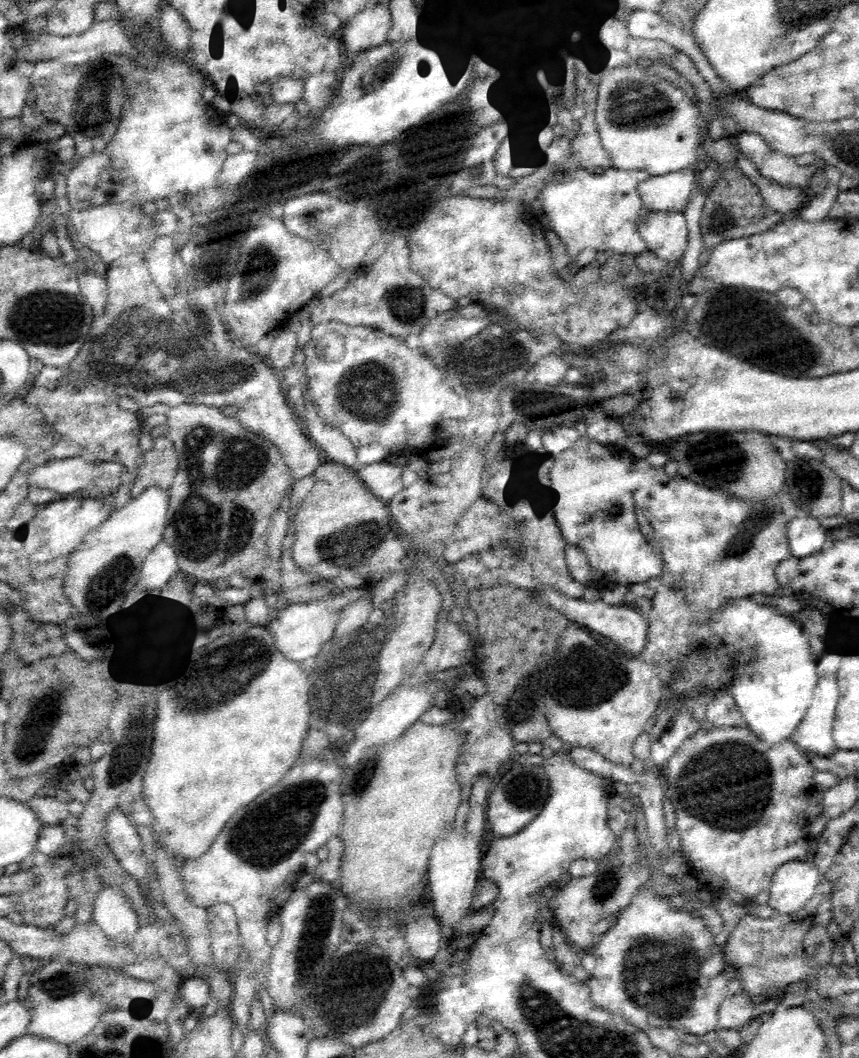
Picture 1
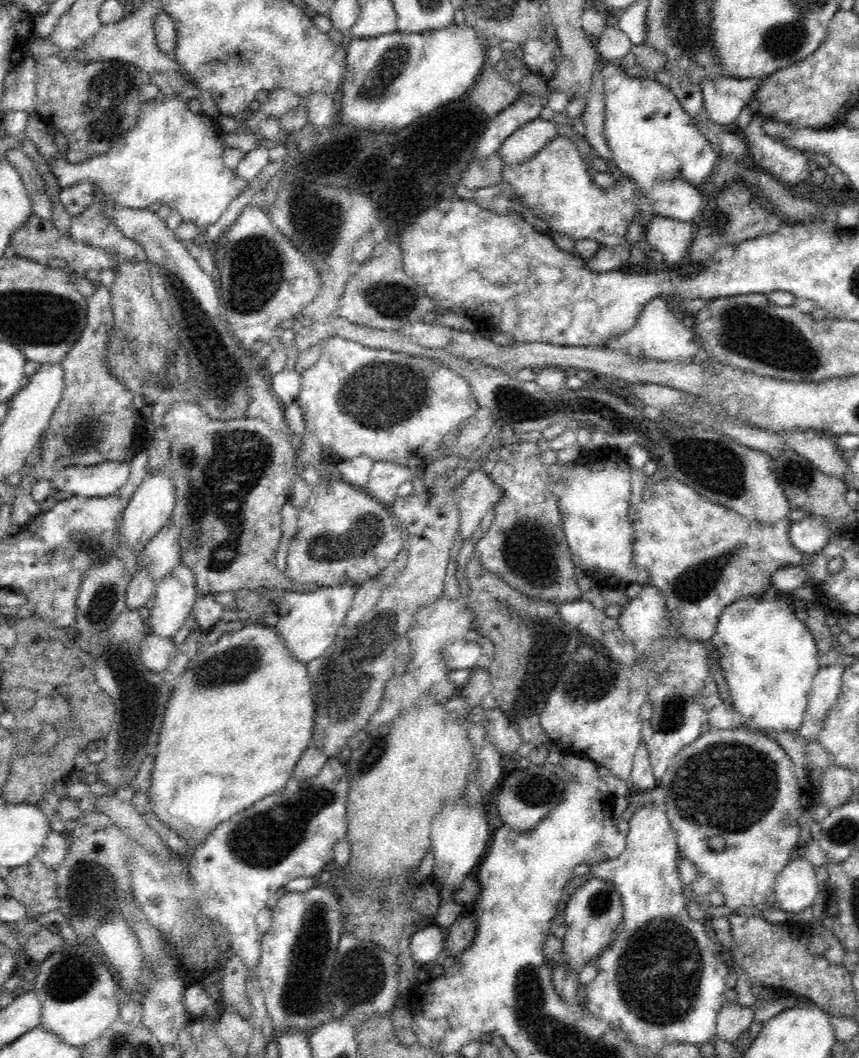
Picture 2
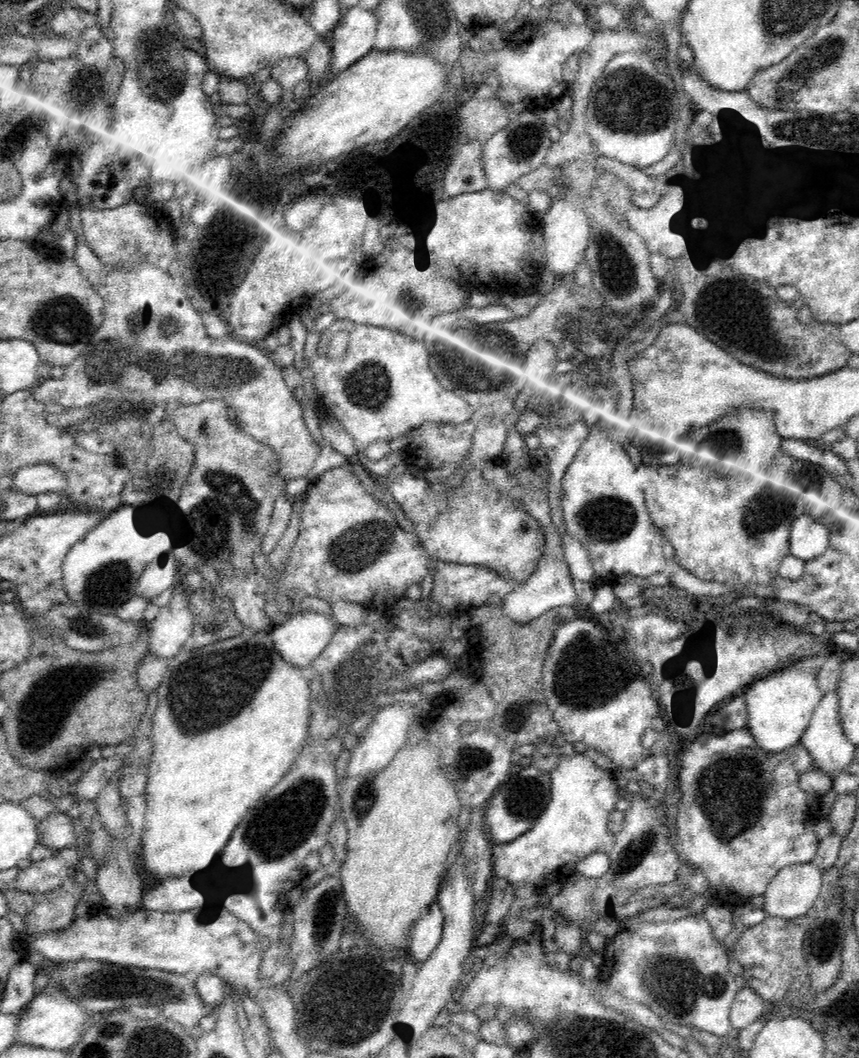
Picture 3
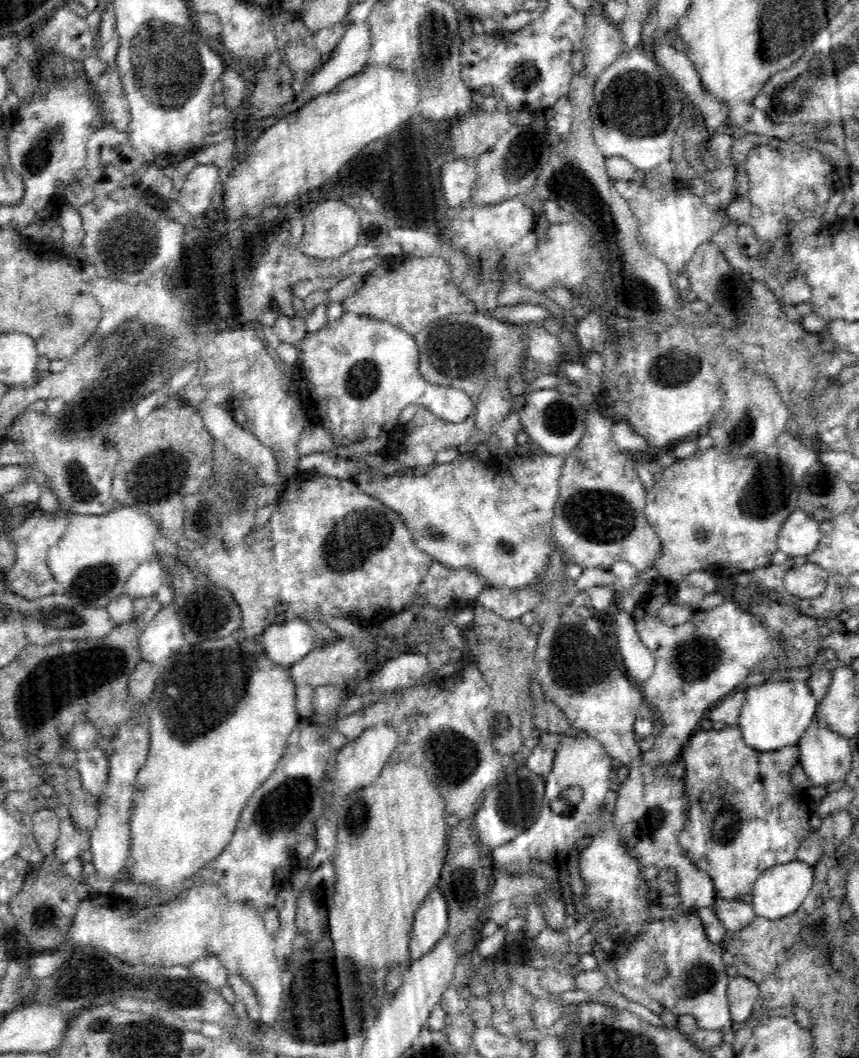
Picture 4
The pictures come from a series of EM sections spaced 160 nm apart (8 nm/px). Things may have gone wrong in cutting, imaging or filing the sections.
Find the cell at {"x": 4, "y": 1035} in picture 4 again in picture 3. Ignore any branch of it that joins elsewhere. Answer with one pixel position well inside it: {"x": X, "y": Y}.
{"x": 52, "y": 1022}

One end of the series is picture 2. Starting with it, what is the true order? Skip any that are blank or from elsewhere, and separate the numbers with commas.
2, 1, 3, 4

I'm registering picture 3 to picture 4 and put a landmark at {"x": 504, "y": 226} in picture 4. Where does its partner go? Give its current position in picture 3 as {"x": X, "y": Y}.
{"x": 499, "y": 223}

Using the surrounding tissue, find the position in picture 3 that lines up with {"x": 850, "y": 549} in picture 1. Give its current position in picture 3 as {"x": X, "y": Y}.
{"x": 856, "y": 552}

